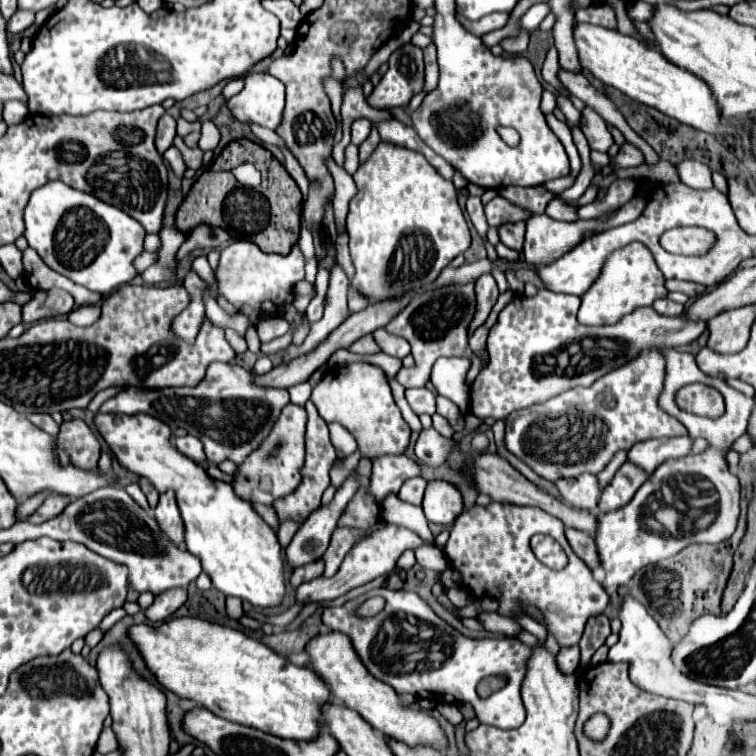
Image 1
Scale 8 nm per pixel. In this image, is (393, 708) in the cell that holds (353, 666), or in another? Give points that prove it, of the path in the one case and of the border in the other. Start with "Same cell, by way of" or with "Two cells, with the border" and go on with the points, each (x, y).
Same cell, by way of (367, 697)

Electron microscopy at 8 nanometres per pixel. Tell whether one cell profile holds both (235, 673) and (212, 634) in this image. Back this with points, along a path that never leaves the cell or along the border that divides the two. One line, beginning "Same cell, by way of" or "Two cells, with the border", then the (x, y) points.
Same cell, by way of (224, 656)

